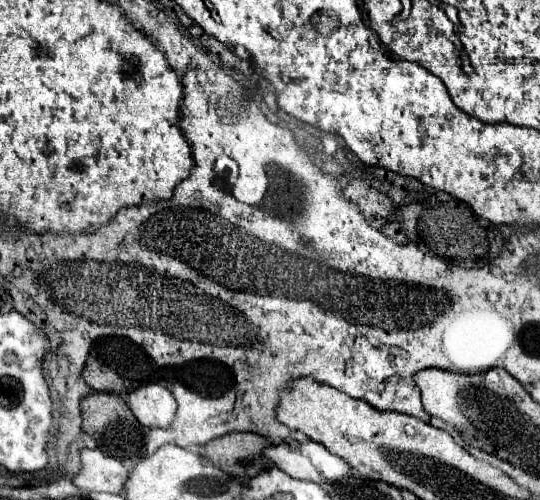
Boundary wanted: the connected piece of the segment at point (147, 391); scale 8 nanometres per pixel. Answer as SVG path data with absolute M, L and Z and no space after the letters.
M149 382L129 392L129 408L149 428L167 428L173 422L177 402L163 382Z

